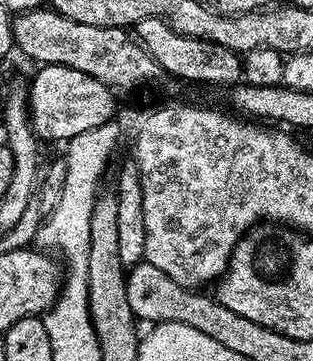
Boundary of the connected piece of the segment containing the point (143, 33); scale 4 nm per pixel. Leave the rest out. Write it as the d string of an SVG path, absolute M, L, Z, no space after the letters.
M147 17L147 21L139 21L135 28L135 38L159 64L166 76L174 75L175 78L186 79L189 83L215 83L219 87L226 86L225 88L242 78L243 59L238 52L223 45L215 45L211 41L175 33L175 29L171 29L166 19Z

